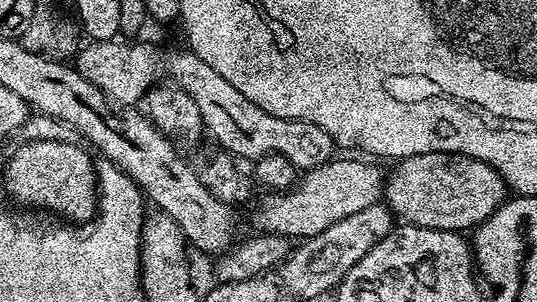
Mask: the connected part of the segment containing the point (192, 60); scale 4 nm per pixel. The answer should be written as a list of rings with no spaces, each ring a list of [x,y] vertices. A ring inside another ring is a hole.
[[[118,40],[91,41],[84,44],[77,54],[79,73],[86,81],[93,83],[93,87],[100,89],[108,102],[119,107],[131,107],[142,102],[145,94],[154,89],[156,85],[170,83],[174,88],[185,91],[185,95],[189,95],[189,99],[193,99],[193,103],[197,103],[197,111],[201,111],[204,130],[209,137],[211,133],[212,139],[219,144],[217,146],[220,150],[226,151],[235,159],[248,157],[248,162],[254,163],[260,157],[276,153],[284,156],[298,171],[306,171],[332,160],[334,153],[331,152],[336,152],[337,146],[330,135],[321,131],[321,127],[317,127],[317,123],[309,123],[301,119],[285,119],[277,115],[269,115],[269,111],[261,111],[261,107],[257,107],[257,103],[249,103],[249,99],[245,99],[245,95],[241,95],[241,91],[237,91],[237,87],[233,87],[233,83],[229,83],[229,79],[217,75],[217,71],[213,71],[213,67],[209,67],[209,63],[205,63],[205,59],[192,53],[190,48],[166,49],[163,45],[119,44]]]

